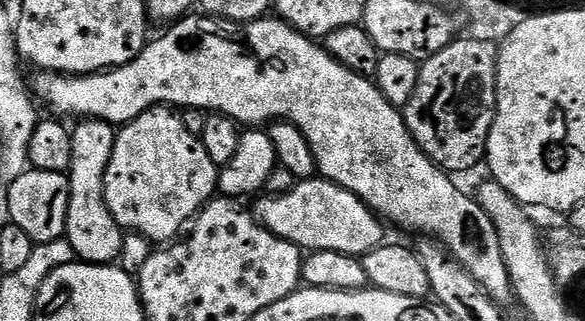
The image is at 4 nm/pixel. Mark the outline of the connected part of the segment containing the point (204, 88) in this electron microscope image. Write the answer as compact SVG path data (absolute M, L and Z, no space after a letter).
M184 16L178 19L172 25L175 27L168 34L161 35L156 42L154 40L148 41L141 53L131 62L125 63L124 66L118 66L115 69L109 69L102 73L85 74L82 76L64 76L61 73L48 72L36 73L35 82L33 78L34 93L40 99L43 97L56 110L52 110L56 115L67 116L63 114L76 114L76 119L79 120L103 119L112 124L129 123L137 116L141 116L146 110L156 109L160 104L170 104L175 108L180 108L179 106L192 106L195 110L203 110L202 112L224 114L247 128L259 128L264 124L270 123L272 120L293 124L303 133L305 140L309 140L309 148L313 148L316 171L322 177L328 178L330 182L337 184L341 188L345 188L349 192L353 192L370 210L375 211L376 214L388 223L391 221L393 225L400 226L403 230L416 230L417 233L423 234L419 236L434 236L441 243L443 249L471 273L473 280L477 280L479 287L492 300L500 304L506 304L509 300L510 302L512 301L513 291L510 274L506 270L505 260L502 259L501 244L498 242L498 229L494 227L489 216L478 206L474 197L470 193L467 195L461 187L454 186L451 183L452 175L448 171L442 170L441 167L436 166L432 162L431 157L415 143L413 136L407 130L407 123L404 115L401 113L400 107L389 104L389 100L383 98L383 93L380 92L378 86L375 85L370 77L358 74L356 70L351 70L348 66L341 65L318 41L299 33L298 30L292 28L288 22L284 22L278 16L254 18L251 22L229 22L226 20L216 20L210 16L191 17Z

